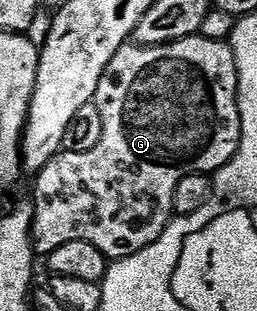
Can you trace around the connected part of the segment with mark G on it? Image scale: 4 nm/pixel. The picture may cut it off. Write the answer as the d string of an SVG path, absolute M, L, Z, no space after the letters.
M191 35L187 39L178 39L176 43L166 43L160 47L140 47L124 45L109 61L101 81L97 85L97 93L93 100L97 113L101 113L101 141L89 149L89 153L69 153L60 150L34 176L35 203L31 213L31 246L39 257L46 257L68 241L89 241L89 245L97 245L108 260L124 259L141 249L145 249L167 228L173 218L173 189L177 189L177 181L186 175L214 173L230 161L239 148L241 137L241 117L239 116L239 78L237 65L231 52L230 42L209 41L204 35Z

